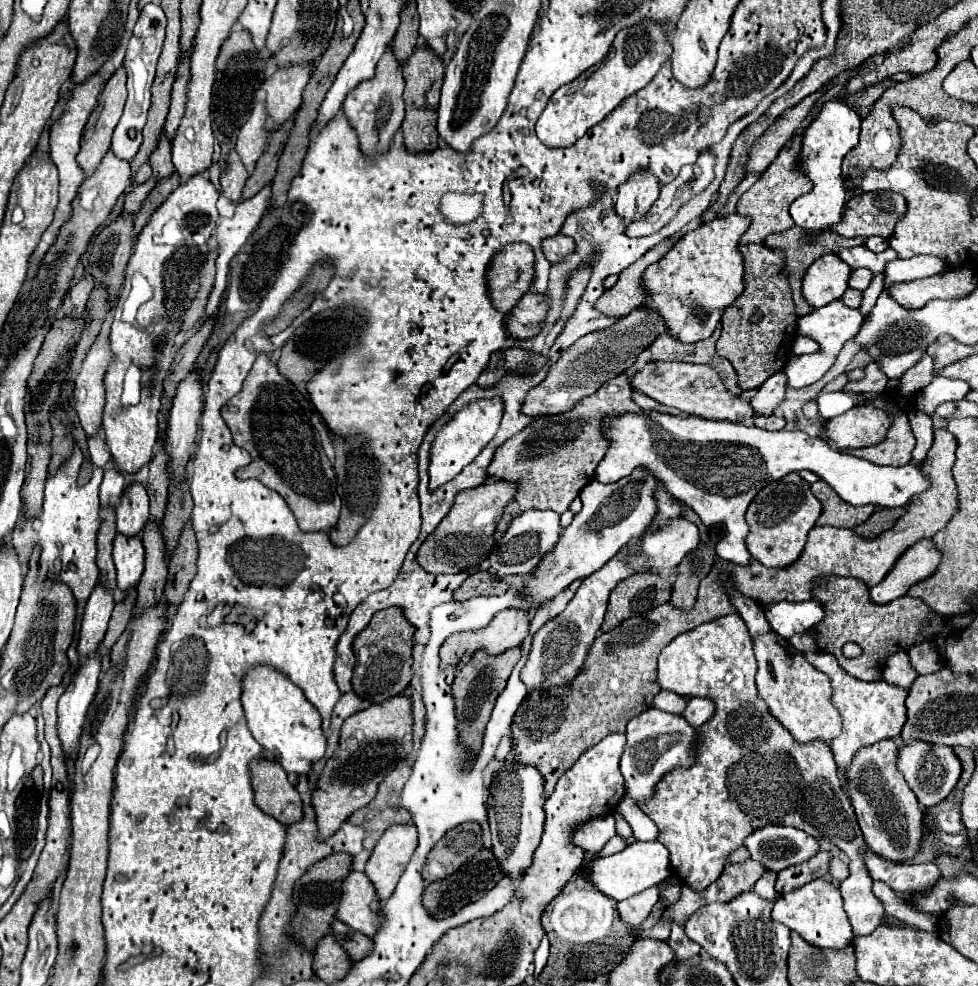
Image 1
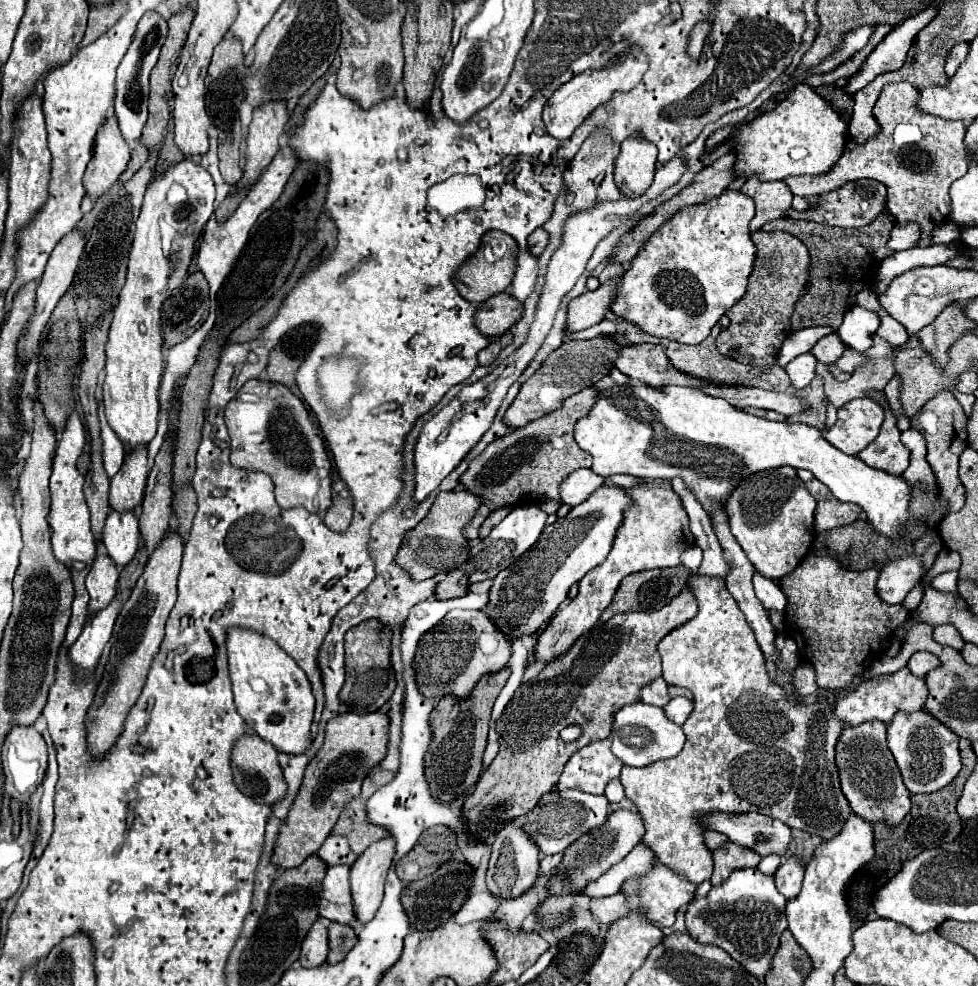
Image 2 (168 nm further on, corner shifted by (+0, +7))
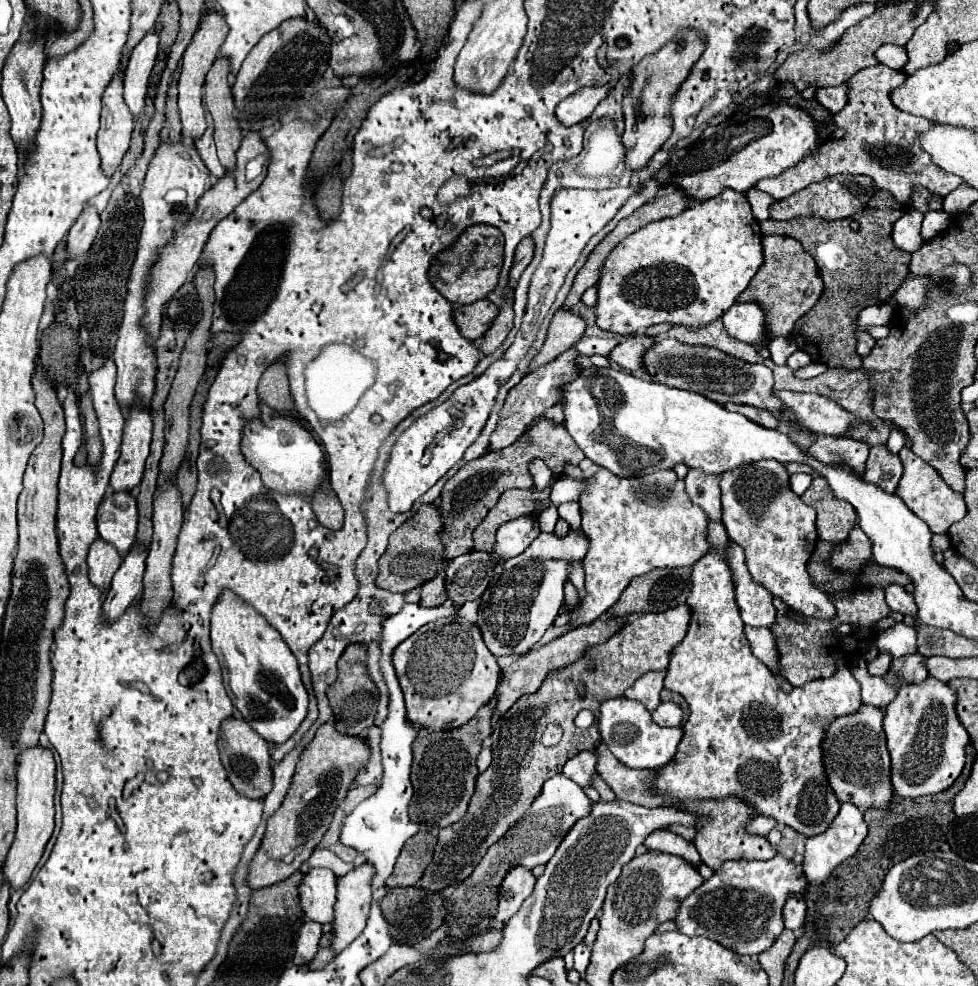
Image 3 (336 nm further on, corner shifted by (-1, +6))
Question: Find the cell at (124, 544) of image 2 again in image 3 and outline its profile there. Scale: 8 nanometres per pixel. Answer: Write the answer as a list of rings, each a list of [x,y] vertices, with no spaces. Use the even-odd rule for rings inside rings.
[[[108,493],[98,507],[98,533],[114,545],[120,555],[126,555],[136,541],[138,509],[130,493]]]

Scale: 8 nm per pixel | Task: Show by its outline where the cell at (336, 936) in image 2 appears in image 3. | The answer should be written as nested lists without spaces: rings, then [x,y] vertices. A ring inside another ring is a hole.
[[[326,931],[324,935],[322,935],[322,941],[320,941],[320,949],[318,949],[318,953],[316,953],[316,957],[310,961],[310,969],[322,969],[322,967],[326,967],[326,963],[330,963],[334,957],[336,957],[336,953],[332,951],[332,937],[334,937],[334,933],[332,931]]]

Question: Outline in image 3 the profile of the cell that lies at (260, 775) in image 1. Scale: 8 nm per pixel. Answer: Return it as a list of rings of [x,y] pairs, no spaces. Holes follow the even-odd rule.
[[[234,715],[222,723],[218,747],[222,765],[226,767],[228,779],[234,789],[244,797],[264,799],[272,789],[272,757],[268,743],[258,737],[258,733],[254,733],[254,729],[250,729],[250,725],[240,715]]]

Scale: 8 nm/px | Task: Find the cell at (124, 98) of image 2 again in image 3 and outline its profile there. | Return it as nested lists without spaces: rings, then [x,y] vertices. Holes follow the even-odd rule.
[[[148,31],[128,57],[128,65],[124,69],[124,101],[134,117],[140,117],[144,111],[148,77],[156,61],[158,45],[160,35],[156,31]]]

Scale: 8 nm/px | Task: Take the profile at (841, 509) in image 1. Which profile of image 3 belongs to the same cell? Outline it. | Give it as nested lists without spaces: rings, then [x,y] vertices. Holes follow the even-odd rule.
[[[814,477],[812,485],[806,489],[806,493],[802,495],[802,501],[810,507],[816,509],[818,517],[816,517],[816,531],[818,531],[818,537],[820,539],[826,539],[826,541],[844,541],[850,533],[850,529],[856,525],[856,513],[854,513],[854,507],[852,505],[846,505],[846,501],[838,501],[832,493],[830,493],[830,487],[826,485],[826,479],[822,477]]]

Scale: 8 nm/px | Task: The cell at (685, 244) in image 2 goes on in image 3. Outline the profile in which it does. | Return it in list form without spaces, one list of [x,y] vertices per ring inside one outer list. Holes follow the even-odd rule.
[[[726,189],[718,197],[698,201],[676,217],[648,223],[644,229],[638,229],[618,243],[602,267],[596,301],[598,327],[618,335],[636,335],[658,323],[684,325],[690,329],[706,327],[736,303],[736,297],[748,287],[750,279],[762,265],[764,255],[760,239],[762,233],[752,217],[746,195],[734,189]]]

